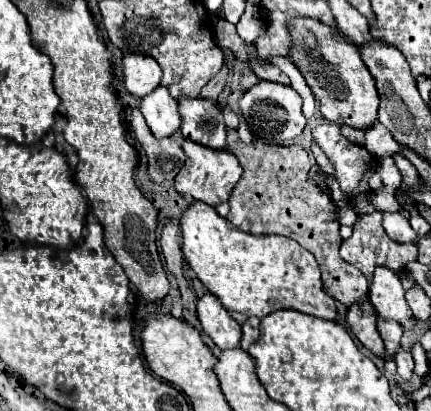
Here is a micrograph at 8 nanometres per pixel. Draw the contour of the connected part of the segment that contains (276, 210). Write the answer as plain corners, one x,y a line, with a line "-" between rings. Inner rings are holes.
256,140
254,146
234,142
228,146
228,150
236,154
244,168
242,178
234,186
228,200
228,220
242,232
282,234
310,250
320,264
326,292
344,306
350,306
368,296
368,282
364,274
340,258
342,236
338,232
340,224
334,216
336,204
330,198
330,190
322,190
312,178
308,178
312,168
308,150
300,144
274,144
264,140

